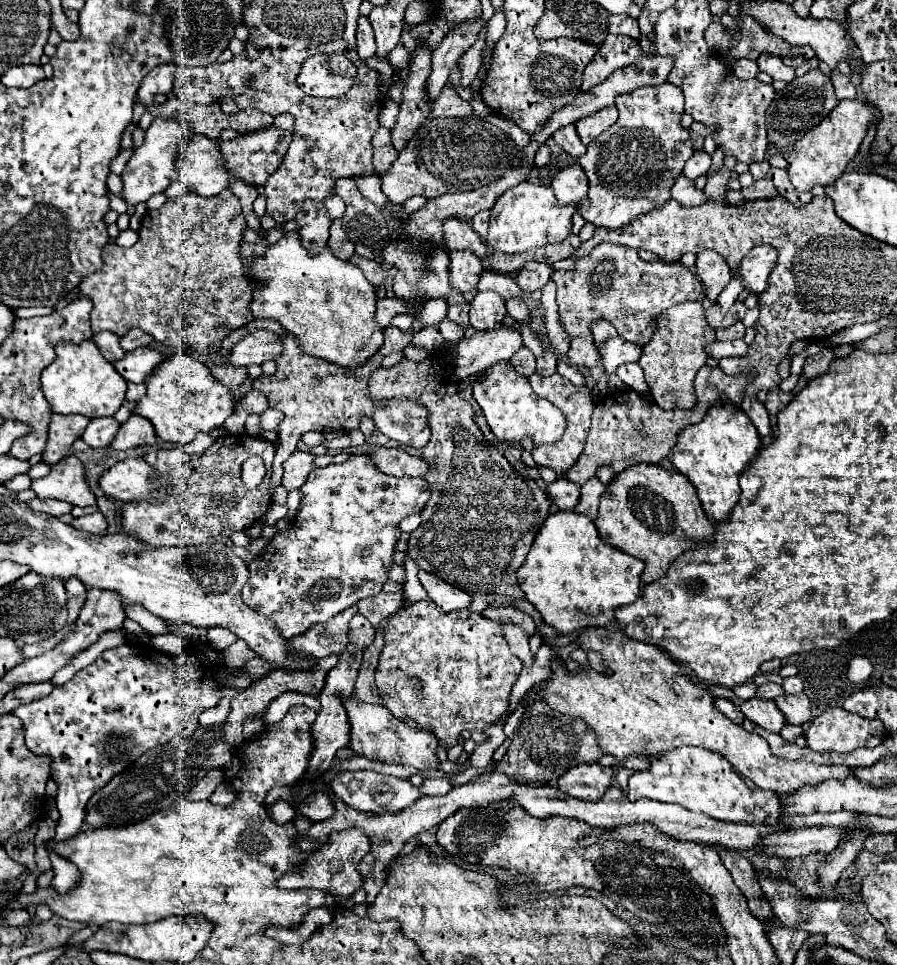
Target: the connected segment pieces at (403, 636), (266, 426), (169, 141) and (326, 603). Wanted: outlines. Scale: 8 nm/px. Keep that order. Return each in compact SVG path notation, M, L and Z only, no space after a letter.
M427 598L391 616L389 626L385 628L385 646L375 670L375 682L383 696L383 706L387 706L397 720L433 726L439 746L451 748L459 742L463 730L485 730L485 726L491 726L501 718L509 718L509 696L521 670L523 664L511 654L501 624L471 610L445 614Z
M269 408L269 410L265 410L263 416L261 416L261 428L263 428L263 430L277 430L277 426L279 426L281 420L283 420L283 414L279 414L277 410Z
M155 118L151 128L145 132L143 146L135 148L135 154L127 162L121 178L123 178L123 196L125 202L135 206L137 202L145 202L151 194L163 192L171 182L179 178L179 170L175 170L175 158L179 158L179 150L183 150L183 142L195 134L187 130L183 122L167 122L167 118Z
M351 454L341 464L315 468L301 490L303 506L291 528L275 534L263 556L249 564L249 582L241 592L243 602L261 616L271 618L277 624L279 634L287 640L303 634L315 622L327 622L337 612L357 604L357 600L379 594L383 584L389 580L389 568L393 566L393 552L401 536L399 522L421 512L431 496L431 488L425 478L387 476L371 466L371 458L367 458L367 454Z

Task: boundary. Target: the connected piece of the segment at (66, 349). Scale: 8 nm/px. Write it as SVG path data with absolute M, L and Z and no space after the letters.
M93 340L81 342L79 346L71 346L71 342L63 342L63 346L55 346L55 362L47 366L41 374L41 390L51 404L55 414L83 414L87 418L113 416L115 410L125 400L127 384L119 376L119 372L99 354L99 348Z

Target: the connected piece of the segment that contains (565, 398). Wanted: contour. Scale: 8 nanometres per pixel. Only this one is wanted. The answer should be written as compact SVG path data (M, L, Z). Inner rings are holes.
M533 374L533 376L529 376L529 384L531 384L531 388L535 390L537 396L541 396L545 400L551 400L565 414L565 418L567 418L567 428L565 428L565 434L563 434L563 438L559 442L533 448L533 452L531 452L533 454L533 460L539 466L547 466L547 468L555 470L557 474L563 474L563 472L567 472L577 462L579 454L585 448L587 430L589 430L589 418L591 418L591 412L593 412L595 402L593 402L591 392L587 388L577 388L577 386L573 386L569 380L565 380L559 374L553 374L553 376Z

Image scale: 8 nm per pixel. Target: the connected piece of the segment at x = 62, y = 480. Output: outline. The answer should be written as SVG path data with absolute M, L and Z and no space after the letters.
M73 454L57 462L45 478L33 480L31 488L39 498L65 500L73 506L97 506L97 498L87 482L85 466Z

